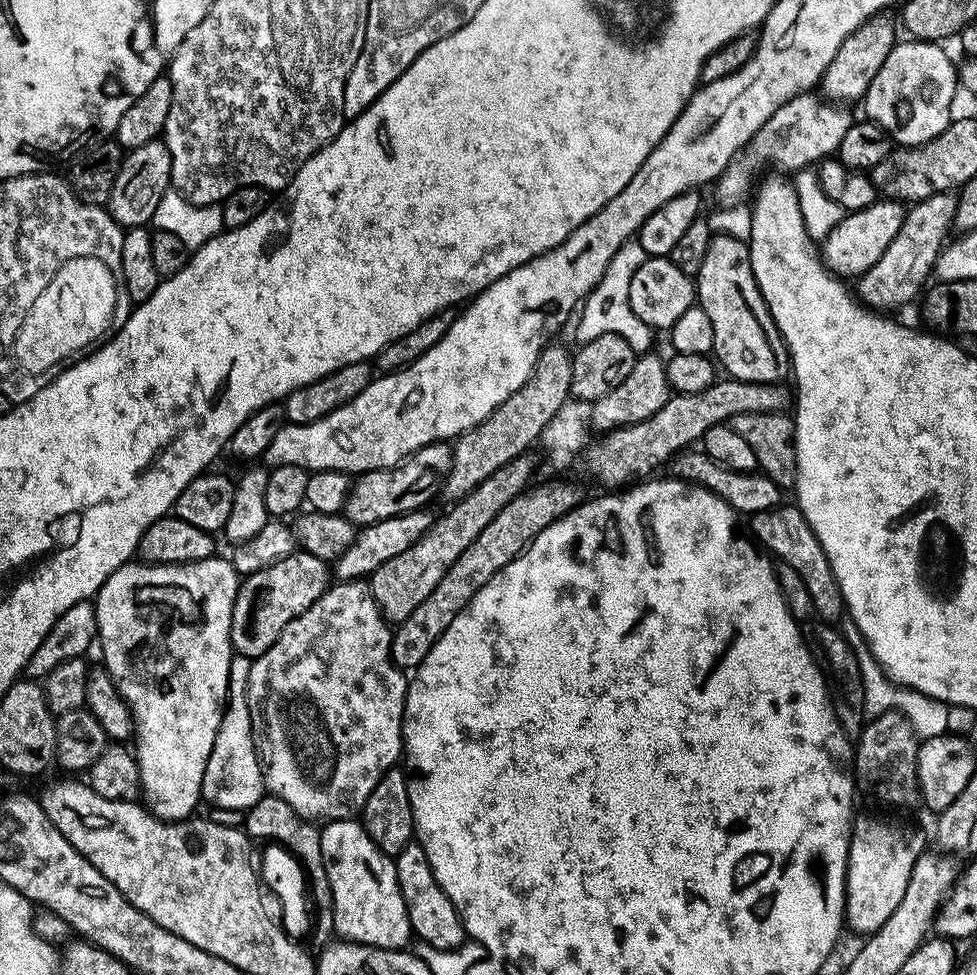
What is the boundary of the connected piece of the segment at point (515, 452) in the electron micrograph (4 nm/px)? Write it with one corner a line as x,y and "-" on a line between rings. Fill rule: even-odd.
556,342
540,352
532,376
518,391
510,394
489,420
483,420
470,431
457,436
452,450
452,469
442,489
443,499
455,502
471,494
494,470
506,466
514,458
525,455
532,443
539,441
550,418
570,399
572,387
572,352
559,348

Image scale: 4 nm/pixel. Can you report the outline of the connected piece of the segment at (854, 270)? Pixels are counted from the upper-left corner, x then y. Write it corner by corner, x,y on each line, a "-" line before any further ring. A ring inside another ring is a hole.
880,198
862,210
844,215
838,226
834,226
822,241
822,259
828,271
837,278
858,278
866,270
870,270
870,266
874,266
874,262
878,262
882,254
886,254
886,246
894,242
894,234
898,234
902,226
905,211
903,203

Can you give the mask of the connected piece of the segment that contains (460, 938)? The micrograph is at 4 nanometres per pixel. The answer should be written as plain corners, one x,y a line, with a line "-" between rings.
415,842
408,844
402,854
394,858
398,890
402,894
402,902
406,906
406,914
410,918
413,937
419,943
429,944
438,950
454,950
461,948
466,942
464,923
460,921
458,910
450,898
446,898
446,890
438,886
438,878
434,878
434,870
430,870
430,862
426,858
426,850

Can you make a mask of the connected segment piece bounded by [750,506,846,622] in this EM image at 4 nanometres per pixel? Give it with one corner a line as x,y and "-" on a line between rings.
781,506
773,508
771,512
756,512
750,517
750,524
752,524
753,532
751,535
779,563
792,567
798,573
798,578
802,578
802,583
806,586
806,594
810,594
810,598
814,602
816,616
824,622
839,621
846,612
842,590
834,578
834,570
830,570
826,550
822,550
814,530
810,530
810,522
806,522
802,510
795,506
789,506
789,508

